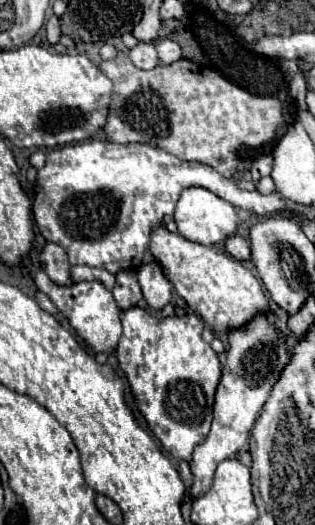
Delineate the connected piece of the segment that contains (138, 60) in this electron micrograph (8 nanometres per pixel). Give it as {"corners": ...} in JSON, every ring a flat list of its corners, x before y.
{"corners":[[137,43,131,51,129,57,133,61,133,65,137,65,139,69,153,69,159,65,159,57,157,57,157,49,153,43]]}

